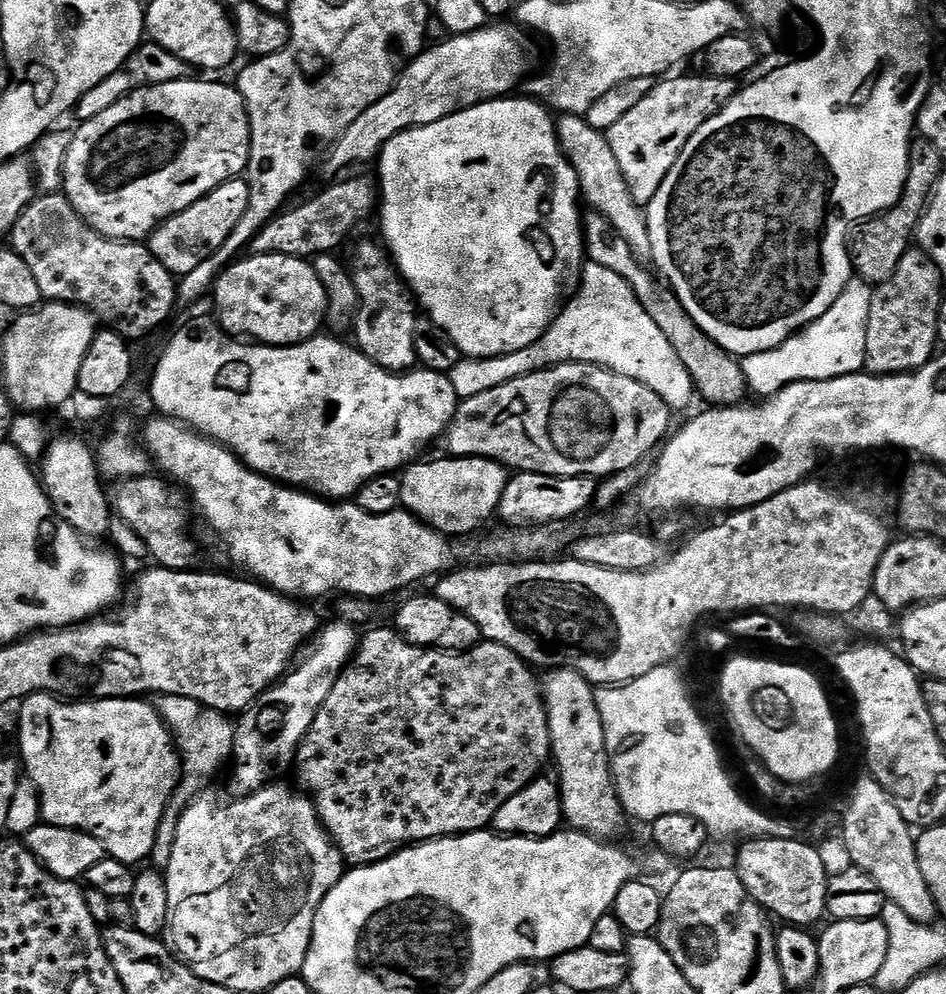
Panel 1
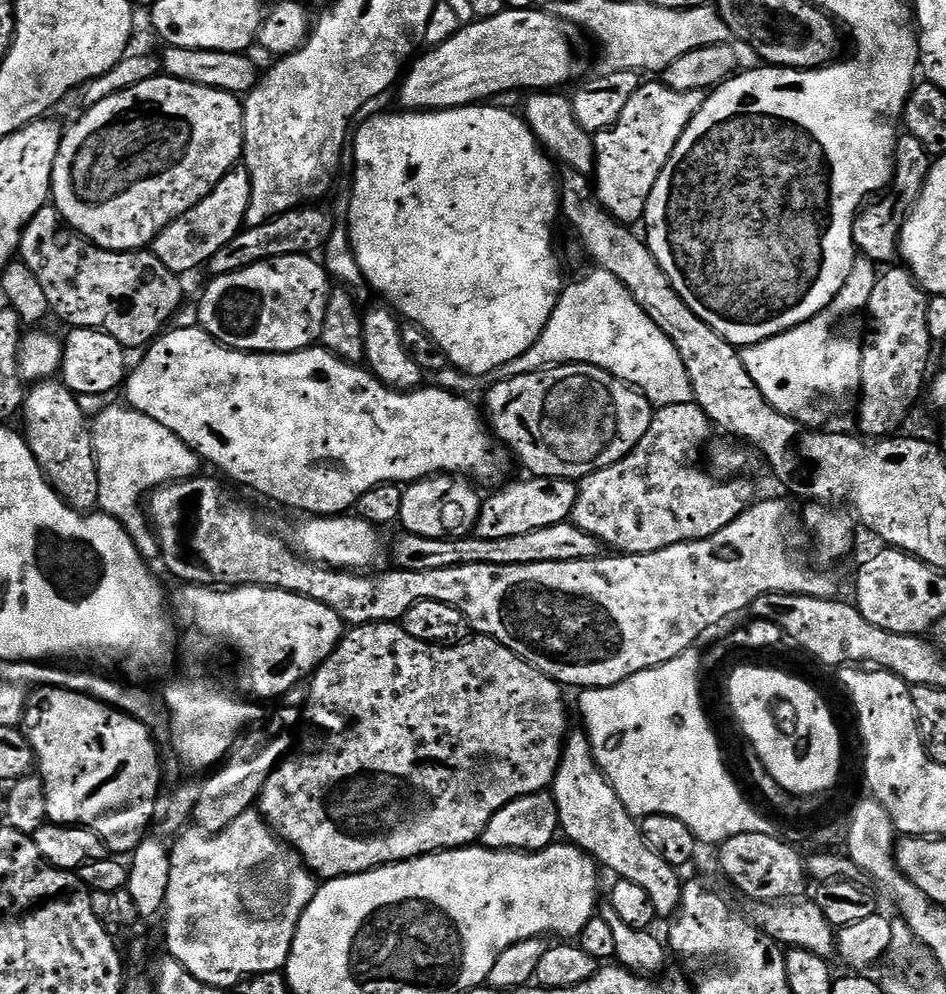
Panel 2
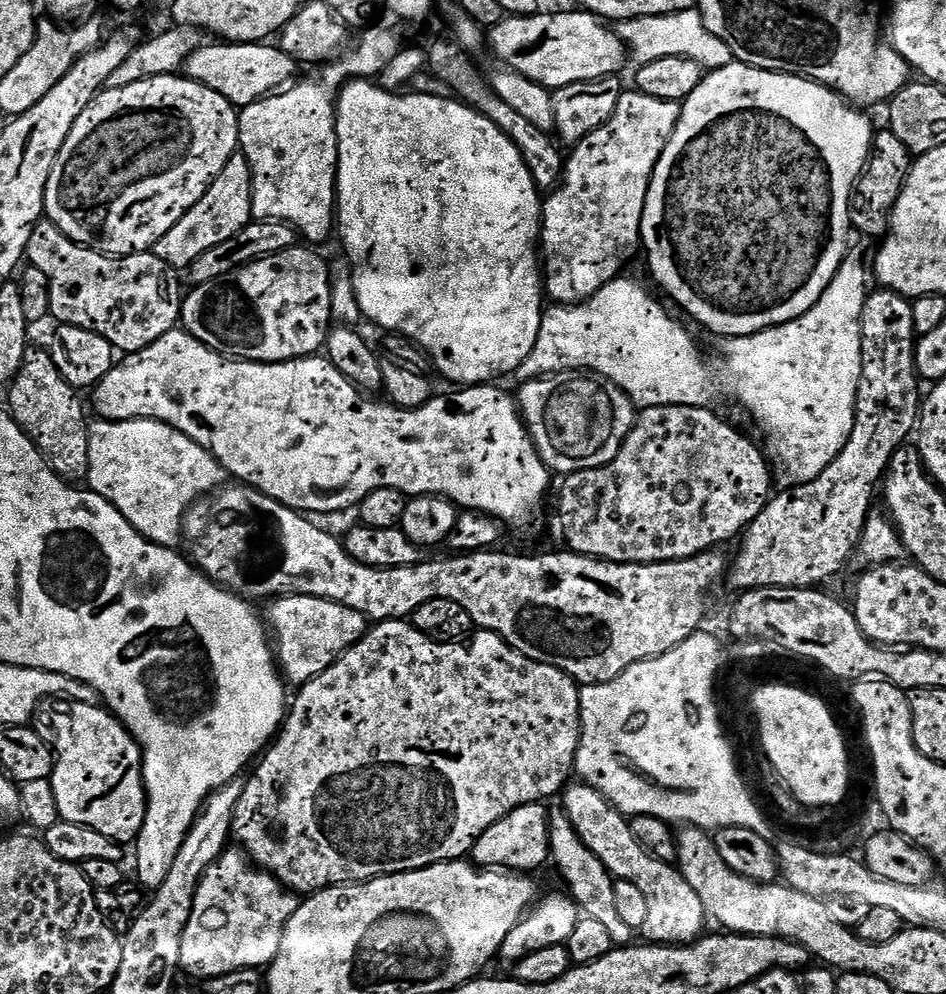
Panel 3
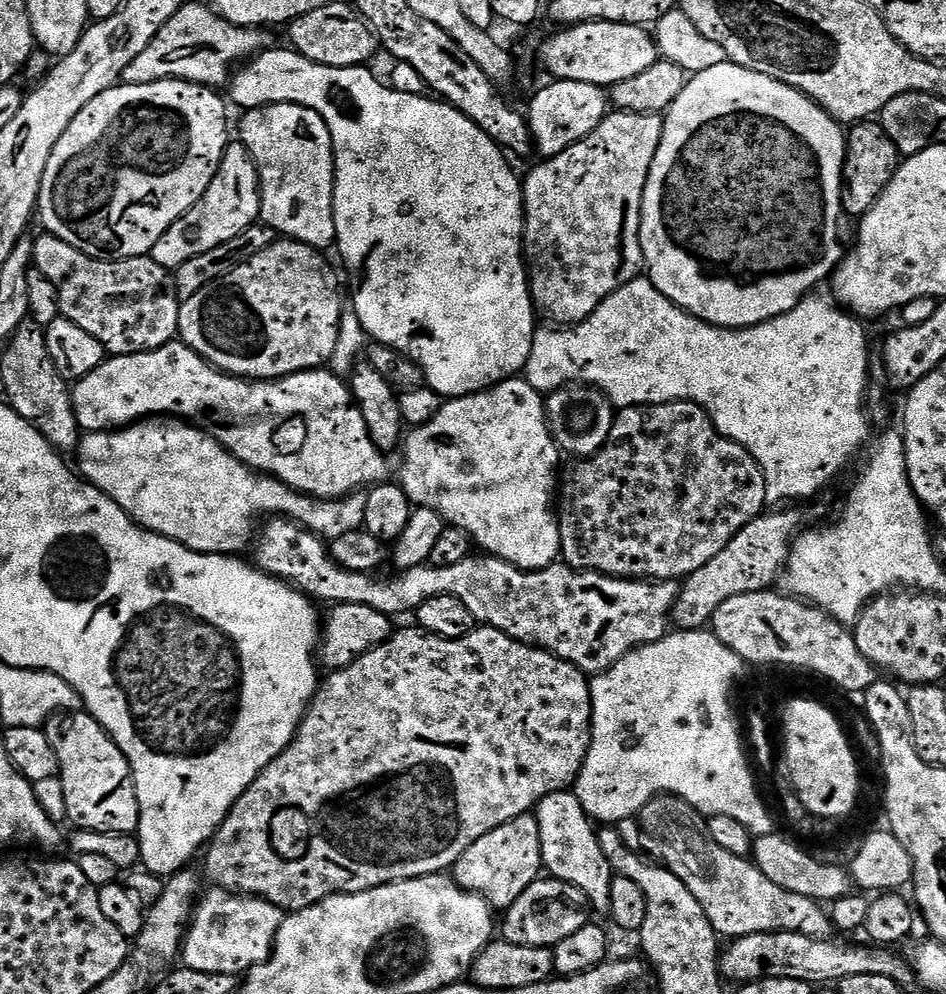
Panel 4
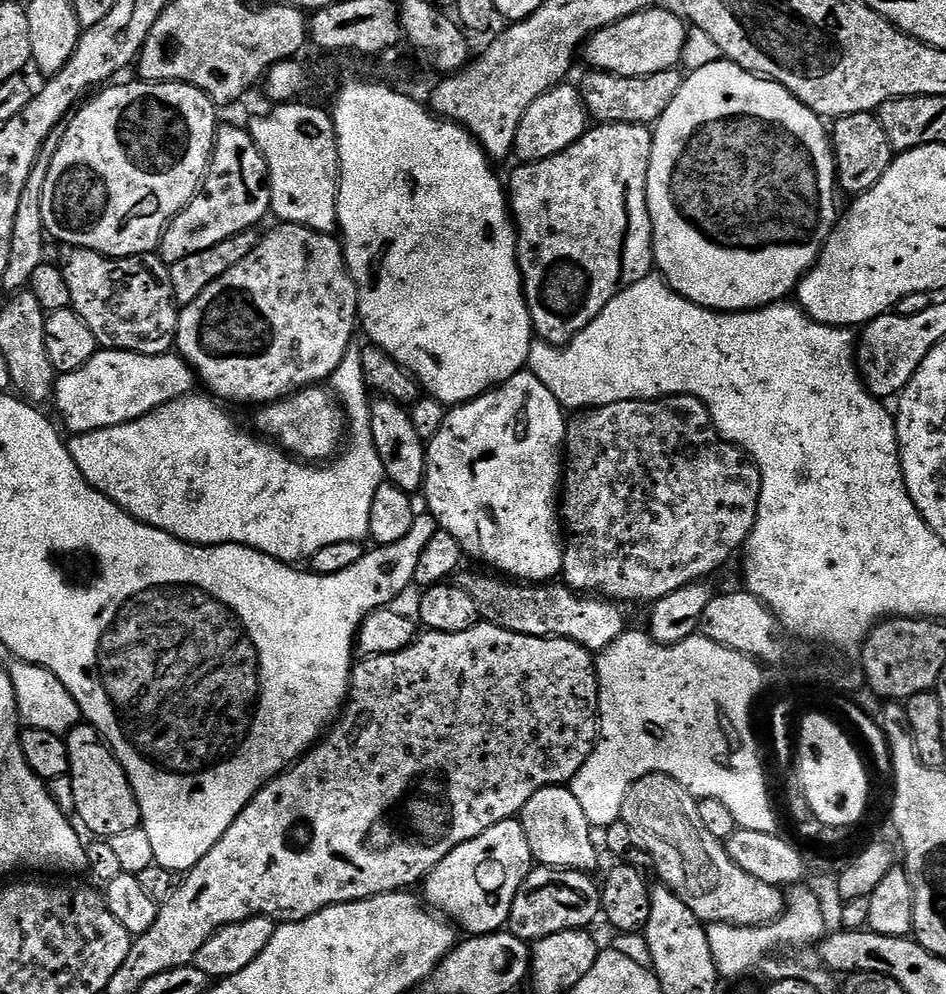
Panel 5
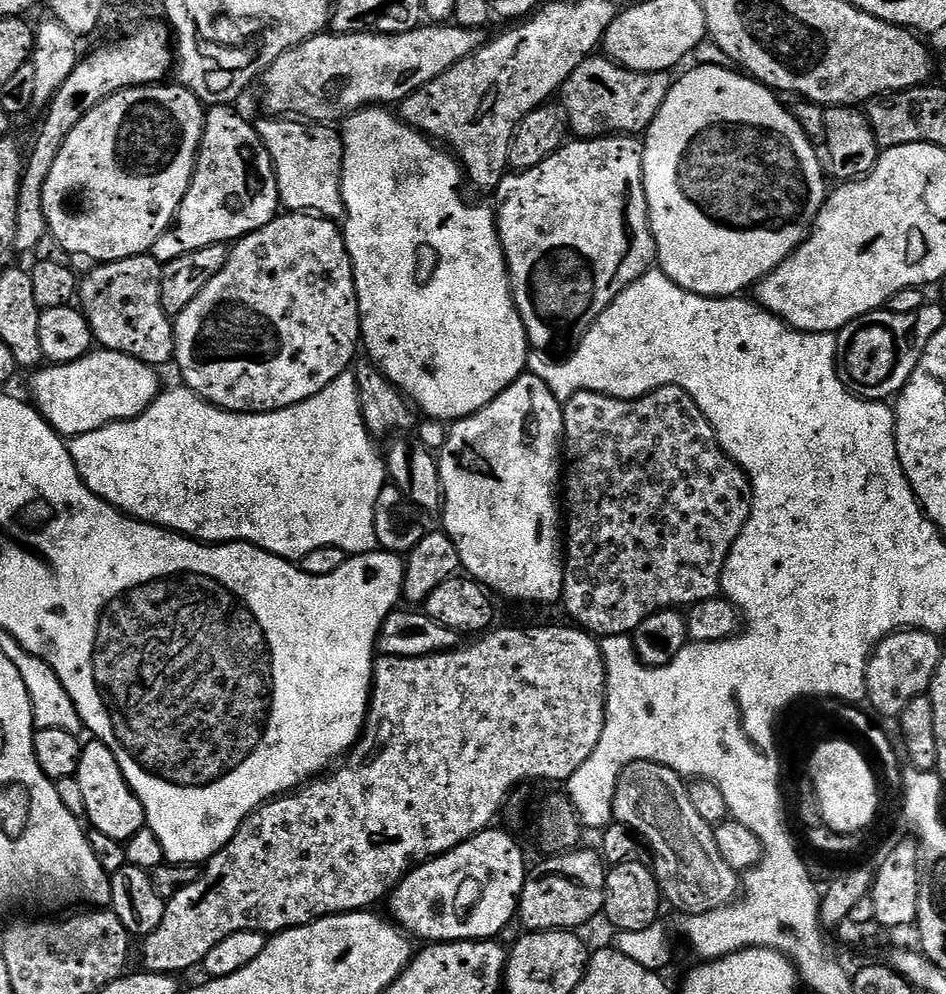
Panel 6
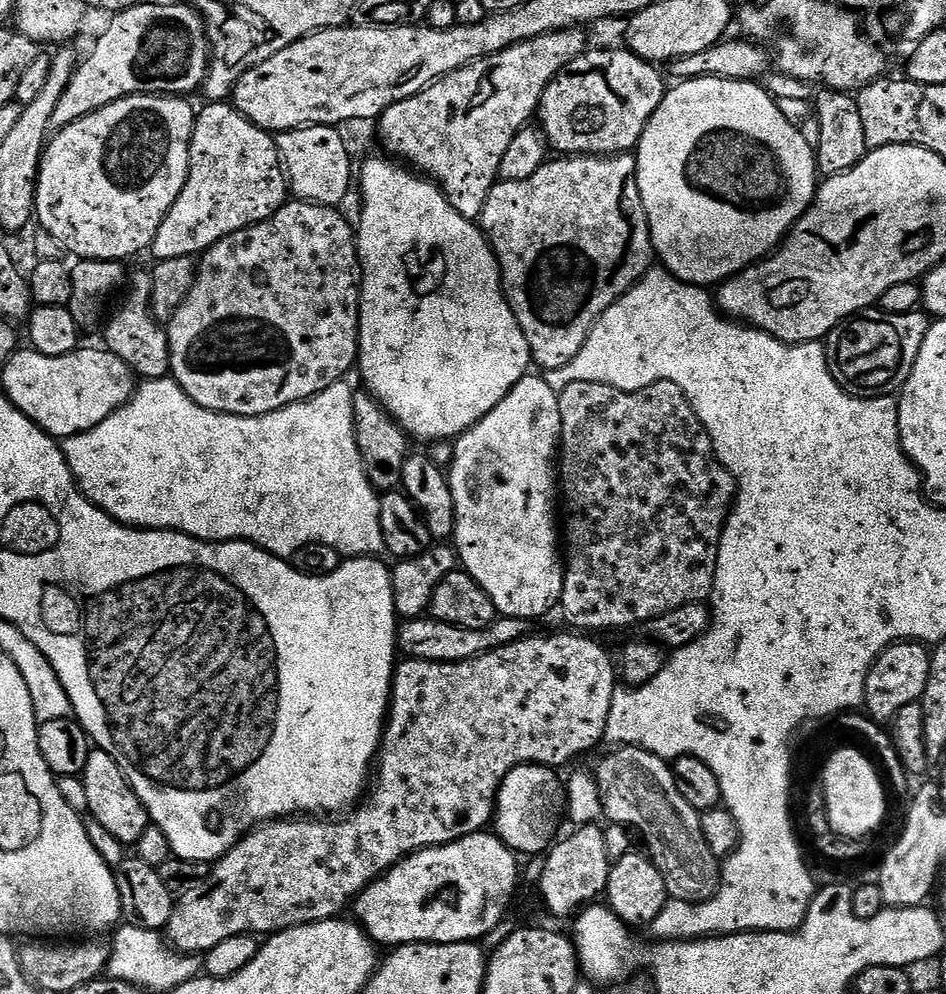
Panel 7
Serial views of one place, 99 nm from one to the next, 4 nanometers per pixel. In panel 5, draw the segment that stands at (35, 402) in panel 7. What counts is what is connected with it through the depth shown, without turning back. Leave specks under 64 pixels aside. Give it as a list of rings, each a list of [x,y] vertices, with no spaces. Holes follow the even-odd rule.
[[[97,350],[90,358],[90,362],[86,362],[86,366],[57,375],[54,405],[56,404],[57,410],[60,411],[65,426],[70,430],[69,433],[97,432],[131,420],[141,420],[146,413],[153,412],[158,406],[182,399],[193,391],[192,380],[194,381],[192,367],[179,354],[143,356],[133,352]]]

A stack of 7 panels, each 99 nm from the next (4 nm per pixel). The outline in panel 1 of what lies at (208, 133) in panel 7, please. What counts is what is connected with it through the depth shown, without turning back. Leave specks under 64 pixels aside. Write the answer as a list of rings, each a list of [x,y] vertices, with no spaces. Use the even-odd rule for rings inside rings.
[[[244,178],[227,180],[210,194],[206,194],[194,206],[169,216],[163,224],[157,226],[150,237],[150,247],[153,254],[166,266],[173,276],[182,278],[190,274],[190,270],[198,270],[202,262],[209,262],[210,257],[230,238],[234,226],[246,214],[246,206],[250,202],[248,181]]]

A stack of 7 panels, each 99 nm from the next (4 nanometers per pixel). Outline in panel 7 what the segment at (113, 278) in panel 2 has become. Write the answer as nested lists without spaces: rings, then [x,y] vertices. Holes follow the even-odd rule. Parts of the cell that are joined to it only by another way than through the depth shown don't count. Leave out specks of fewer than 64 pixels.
[[[132,272],[127,285],[129,296],[120,304],[120,309],[103,325],[103,347],[113,352],[140,380],[153,380],[169,375],[172,370],[167,327],[152,313],[152,273]]]

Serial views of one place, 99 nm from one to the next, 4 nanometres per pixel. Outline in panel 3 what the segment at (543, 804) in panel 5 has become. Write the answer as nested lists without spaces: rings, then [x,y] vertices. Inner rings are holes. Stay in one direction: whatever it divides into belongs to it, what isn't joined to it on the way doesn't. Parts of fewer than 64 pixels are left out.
[[[556,810],[548,817],[548,850],[551,863],[556,863],[562,879],[568,883],[567,891],[570,893],[581,913],[587,919],[599,922],[609,933],[613,945],[628,946],[633,943],[634,929],[626,926],[626,921],[618,915],[618,909],[614,902],[614,877],[606,866],[578,838],[578,830],[570,822],[570,818],[563,810]]]

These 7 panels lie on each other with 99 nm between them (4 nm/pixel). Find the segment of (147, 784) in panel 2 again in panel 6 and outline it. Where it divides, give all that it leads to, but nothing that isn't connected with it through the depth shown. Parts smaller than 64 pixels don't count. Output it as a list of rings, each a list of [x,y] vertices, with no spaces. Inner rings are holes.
[[[89,739],[80,749],[80,761],[75,777],[82,790],[82,798],[86,802],[86,820],[97,832],[106,834],[106,838],[127,842],[138,834],[138,830],[146,827],[144,807],[134,794],[134,790],[126,782],[122,774],[122,766],[118,766],[118,758],[101,740]]]

